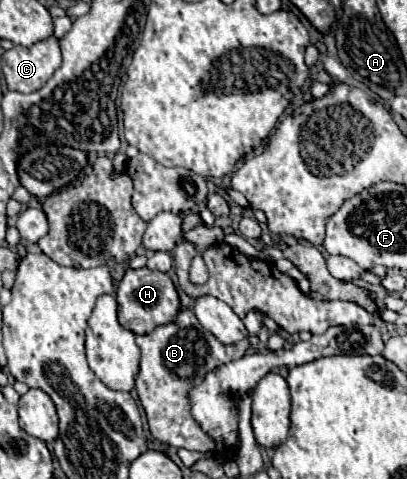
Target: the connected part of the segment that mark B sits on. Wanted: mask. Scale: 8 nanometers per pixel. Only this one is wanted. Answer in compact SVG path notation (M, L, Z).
M181 310L177 314L177 322L157 326L151 334L137 336L137 346L141 348L141 368L135 390L141 406L145 408L147 424L153 438L175 448L211 452L215 458L223 458L225 454L227 458L231 450L219 448L219 444L215 444L215 440L211 440L207 432L199 428L199 424L195 424L187 392L191 392L195 384L201 384L203 376L219 368L219 364L227 364L231 360L241 358L251 348L249 338L231 346L221 344L219 340L215 340L215 336L211 336L211 332L207 332L199 324L199 320L195 320L195 314L191 310Z

